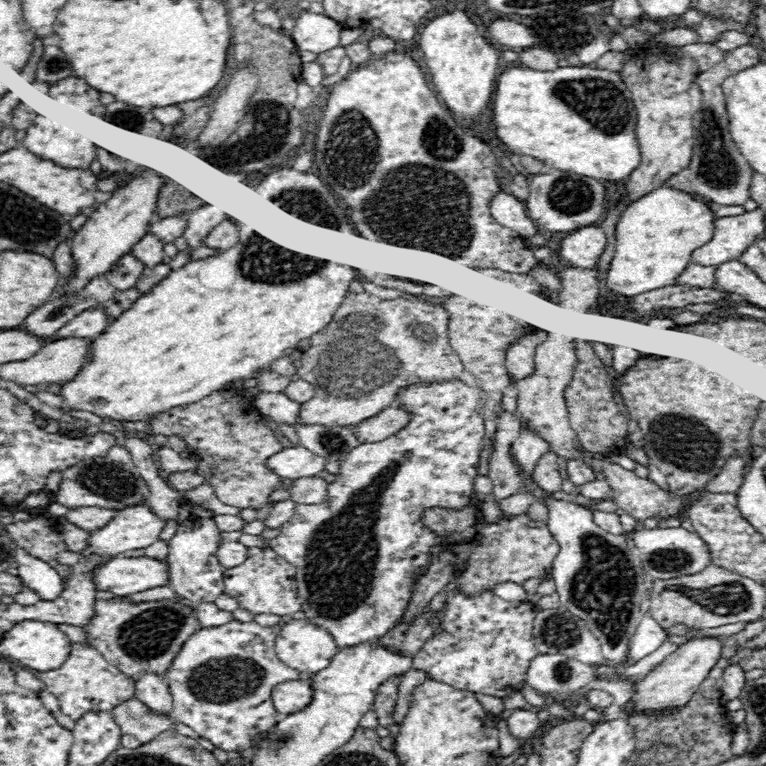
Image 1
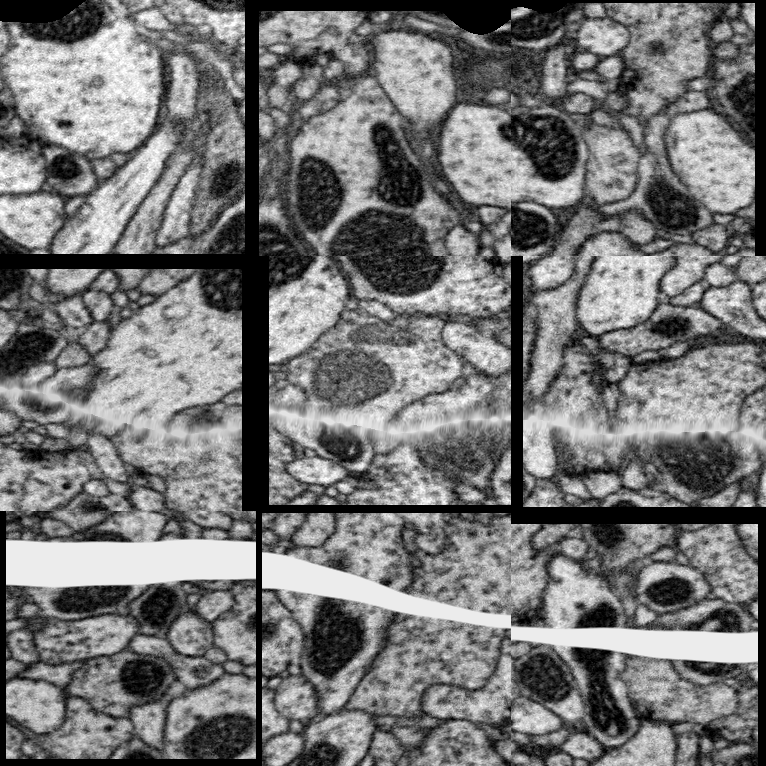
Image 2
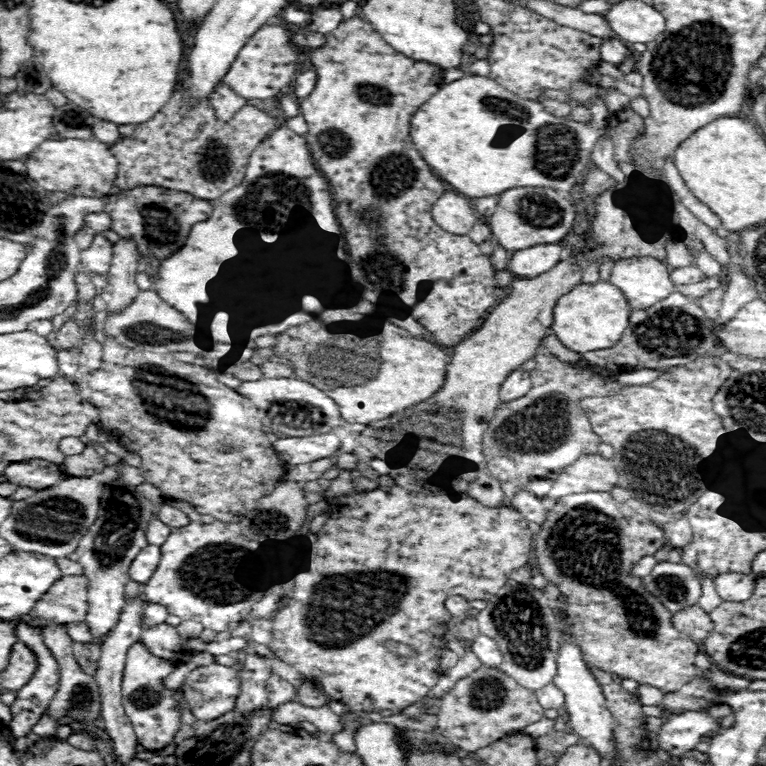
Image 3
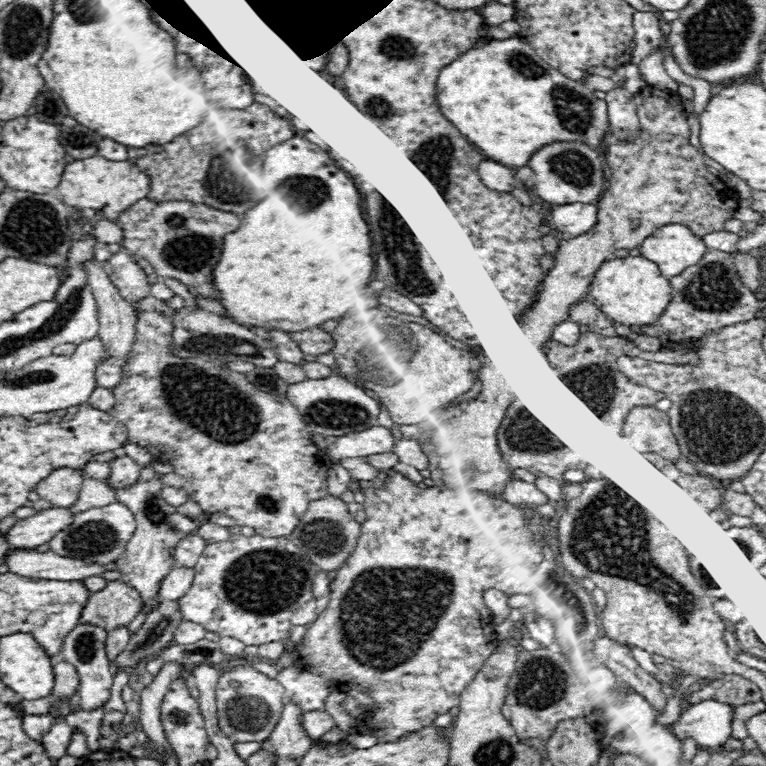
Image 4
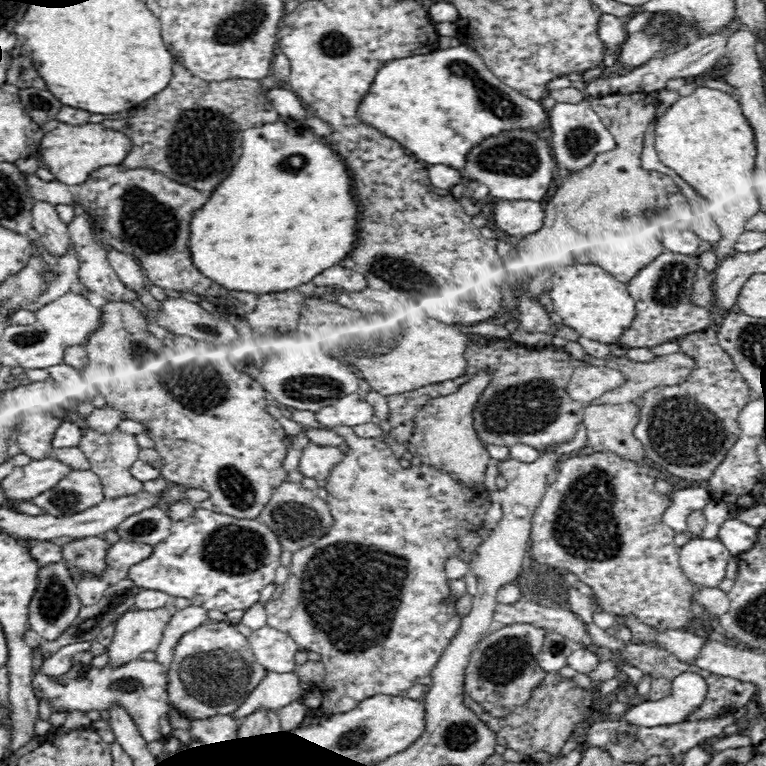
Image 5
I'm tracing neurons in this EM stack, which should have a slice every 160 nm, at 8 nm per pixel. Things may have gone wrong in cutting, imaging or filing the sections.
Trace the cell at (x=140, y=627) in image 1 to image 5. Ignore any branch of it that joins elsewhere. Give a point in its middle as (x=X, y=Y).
(x=87, y=556)

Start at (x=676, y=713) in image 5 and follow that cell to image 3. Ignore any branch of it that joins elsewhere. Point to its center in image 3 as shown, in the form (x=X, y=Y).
(x=679, y=733)

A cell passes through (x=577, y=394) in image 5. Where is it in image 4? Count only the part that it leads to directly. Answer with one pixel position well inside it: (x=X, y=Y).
(x=724, y=410)

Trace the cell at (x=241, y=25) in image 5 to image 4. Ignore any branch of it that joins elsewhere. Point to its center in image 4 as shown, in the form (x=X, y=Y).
(x=223, y=66)

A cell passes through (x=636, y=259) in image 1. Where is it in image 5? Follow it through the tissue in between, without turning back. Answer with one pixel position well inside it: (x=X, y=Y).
(x=599, y=307)

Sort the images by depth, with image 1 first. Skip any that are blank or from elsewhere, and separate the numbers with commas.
1, 2, 3, 4, 5

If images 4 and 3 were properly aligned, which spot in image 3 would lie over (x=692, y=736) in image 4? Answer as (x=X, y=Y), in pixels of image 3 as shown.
(x=651, y=754)

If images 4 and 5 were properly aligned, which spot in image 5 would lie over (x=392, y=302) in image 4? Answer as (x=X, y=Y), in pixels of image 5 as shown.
(x=362, y=285)

